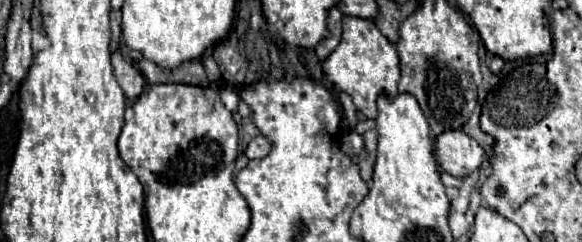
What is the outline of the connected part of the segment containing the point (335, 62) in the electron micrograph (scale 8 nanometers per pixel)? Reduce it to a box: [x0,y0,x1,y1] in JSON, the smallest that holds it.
[323,16,399,118]

